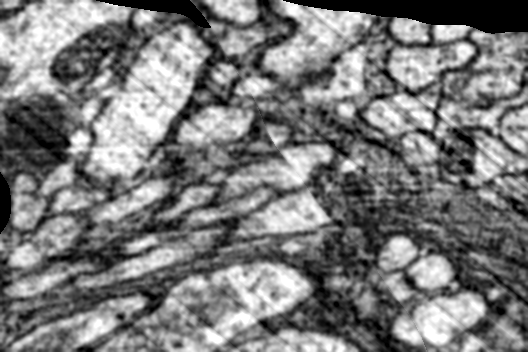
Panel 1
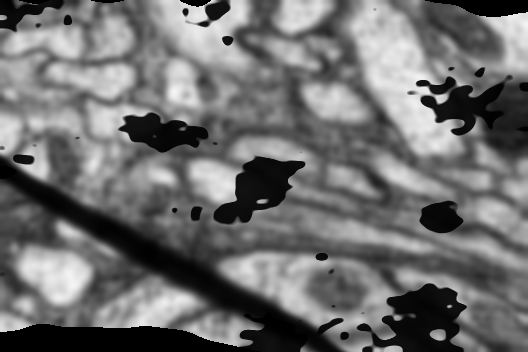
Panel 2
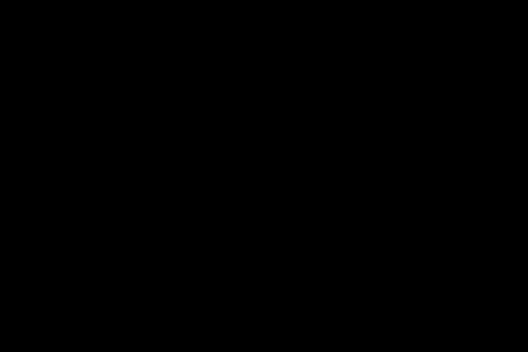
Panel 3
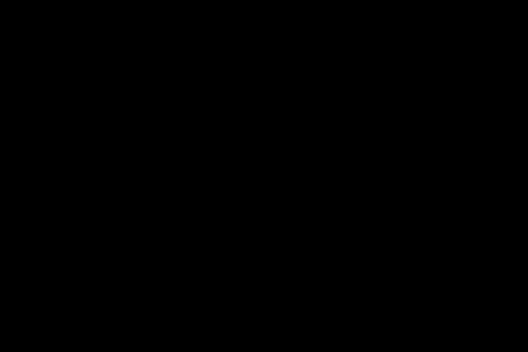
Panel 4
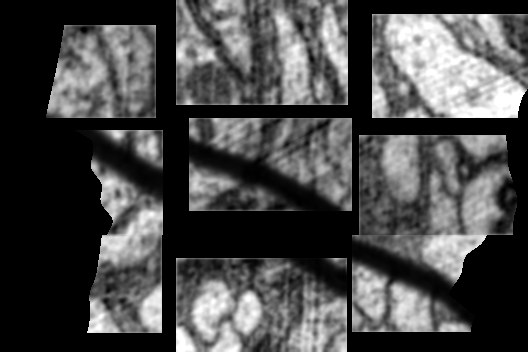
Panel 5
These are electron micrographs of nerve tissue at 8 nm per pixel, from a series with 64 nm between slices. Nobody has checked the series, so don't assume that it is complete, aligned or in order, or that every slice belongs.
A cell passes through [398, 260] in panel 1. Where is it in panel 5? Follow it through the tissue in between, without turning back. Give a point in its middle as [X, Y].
[247, 316]

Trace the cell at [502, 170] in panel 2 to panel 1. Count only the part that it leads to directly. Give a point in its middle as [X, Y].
[65, 174]

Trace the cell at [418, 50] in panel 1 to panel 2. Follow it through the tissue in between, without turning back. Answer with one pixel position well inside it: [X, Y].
[106, 81]

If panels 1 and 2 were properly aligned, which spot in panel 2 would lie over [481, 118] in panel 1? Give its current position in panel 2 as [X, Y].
[45, 127]

